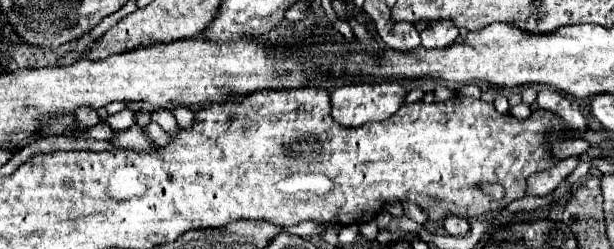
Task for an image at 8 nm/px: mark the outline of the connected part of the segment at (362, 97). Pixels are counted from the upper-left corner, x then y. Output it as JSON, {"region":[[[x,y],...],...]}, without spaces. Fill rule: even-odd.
{"region":[[[390,80],[372,84],[348,84],[332,92],[332,118],[342,126],[354,126],[354,128],[366,122],[382,122],[388,120],[394,112],[398,112],[398,108],[404,104],[406,94],[408,90],[402,84]]]}

